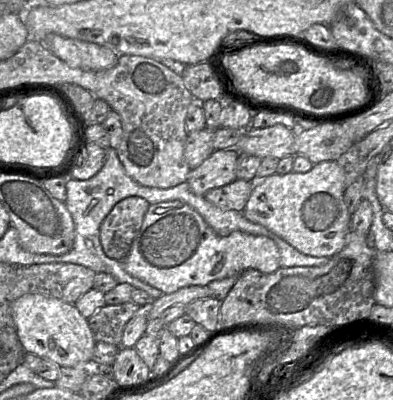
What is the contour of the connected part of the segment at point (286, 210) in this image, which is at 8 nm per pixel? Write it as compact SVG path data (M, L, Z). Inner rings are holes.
M323 161L306 173L275 173L257 180L243 214L305 255L332 257L343 249L350 231L352 216L344 203L344 192L344 174L337 161Z

